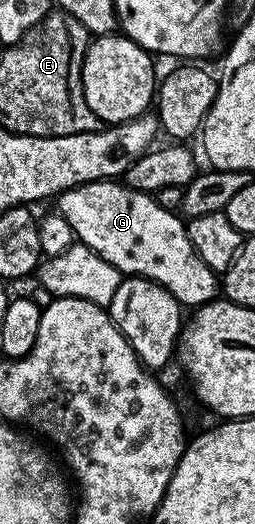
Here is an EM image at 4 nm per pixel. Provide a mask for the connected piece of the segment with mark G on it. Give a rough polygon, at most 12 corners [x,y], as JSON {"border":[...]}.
{"border":[[121,181],[56,196],[74,236],[185,309],[218,298],[186,220]]}

